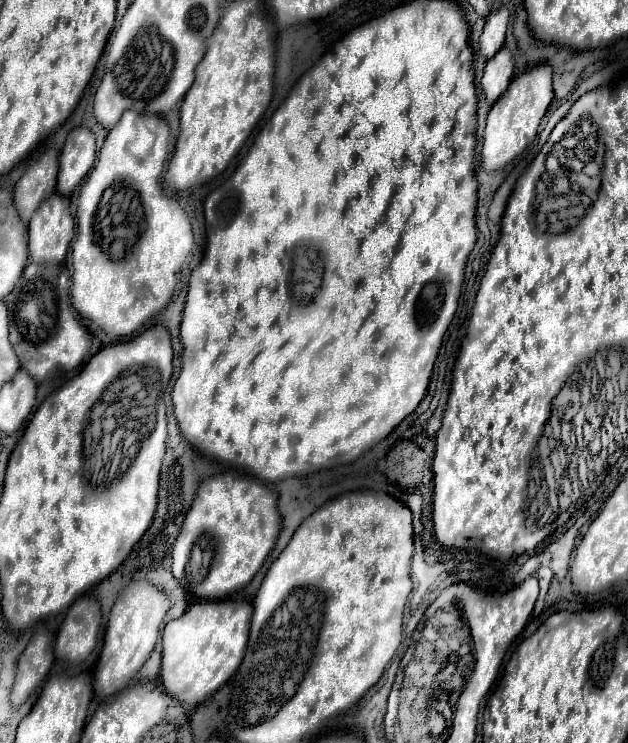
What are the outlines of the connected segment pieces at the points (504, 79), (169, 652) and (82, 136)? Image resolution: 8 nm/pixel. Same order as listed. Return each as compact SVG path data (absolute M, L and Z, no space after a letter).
M503 47L493 59L487 61L485 75L481 79L483 93L485 93L485 99L489 105L493 105L507 91L511 77L513 77L511 51L507 47Z
M205 601L193 603L179 619L169 621L163 631L163 655L161 655L161 683L169 695L179 699L187 709L197 707L203 703L211 693L215 693L227 679L237 671L241 659L245 655L247 639L249 639L249 625L251 625L253 605L247 601Z
M75 127L65 141L59 157L57 193L71 195L73 189L85 179L95 163L95 135L85 127Z

